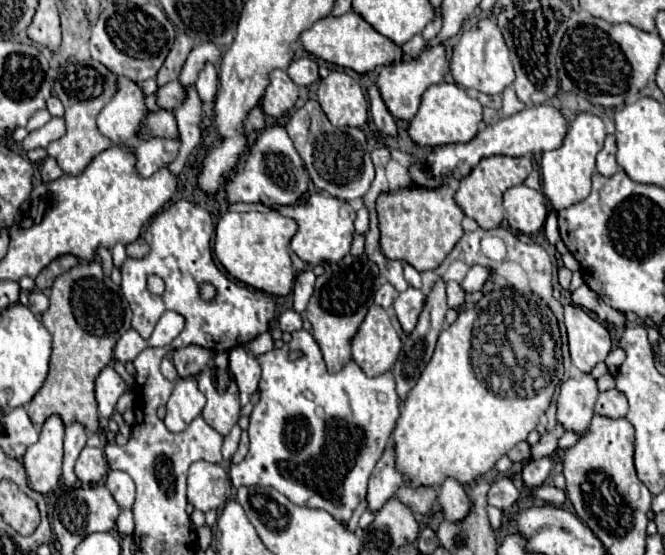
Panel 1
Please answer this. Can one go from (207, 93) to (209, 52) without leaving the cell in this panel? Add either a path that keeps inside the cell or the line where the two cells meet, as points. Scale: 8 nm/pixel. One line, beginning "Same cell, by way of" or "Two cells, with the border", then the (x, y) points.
Two cells, with the border (195, 85), (198, 74), (202, 71), (202, 68), (204, 68), (204, 66), (208, 62), (211, 62), (212, 64), (218, 66)

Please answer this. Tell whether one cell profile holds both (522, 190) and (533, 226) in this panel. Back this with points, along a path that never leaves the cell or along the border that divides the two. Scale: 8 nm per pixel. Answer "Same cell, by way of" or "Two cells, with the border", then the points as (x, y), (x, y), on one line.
Same cell, by way of (527, 206), (533, 217)

